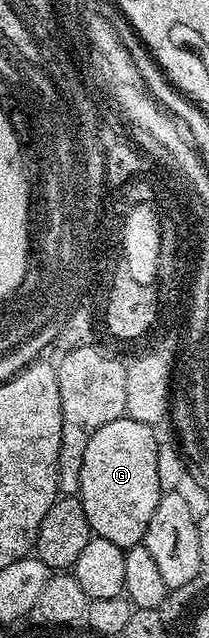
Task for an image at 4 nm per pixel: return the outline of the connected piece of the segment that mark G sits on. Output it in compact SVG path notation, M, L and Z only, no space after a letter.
M124 416L100 428L93 440L89 440L89 448L85 448L85 460L81 464L81 484L77 495L85 508L92 535L113 540L113 544L124 548L140 545L149 528L149 520L153 520L153 508L157 508L159 503L160 473L157 440L148 426Z

